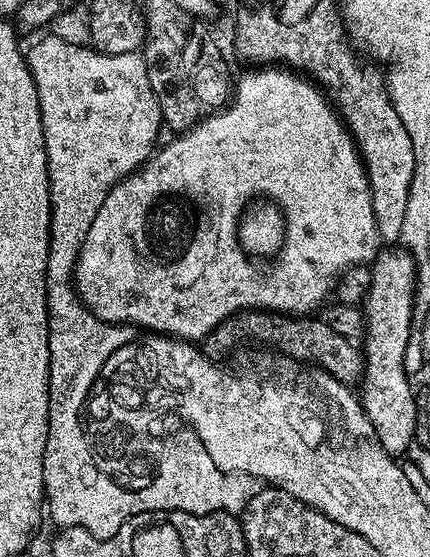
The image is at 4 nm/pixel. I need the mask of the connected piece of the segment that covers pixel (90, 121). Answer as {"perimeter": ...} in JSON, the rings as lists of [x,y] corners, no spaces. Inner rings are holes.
{"perimeter":[[[47,34],[44,40],[39,40],[30,49],[26,49],[25,55],[27,65],[33,74],[33,82],[37,86],[37,98],[41,106],[41,122],[43,123],[43,133],[45,134],[45,146],[47,147],[47,165],[49,166],[49,186],[51,187],[51,241],[49,242],[49,258],[47,259],[47,317],[49,318],[49,430],[47,431],[47,441],[45,442],[45,504],[49,509],[49,516],[56,520],[59,528],[84,528],[89,530],[99,540],[107,540],[129,518],[133,518],[142,512],[188,512],[194,516],[208,516],[211,512],[229,512],[232,514],[242,513],[247,507],[248,500],[251,499],[252,489],[230,488],[227,485],[228,477],[223,473],[211,458],[211,448],[206,448],[207,440],[199,438],[199,428],[195,428],[194,422],[188,416],[183,416],[179,408],[171,408],[168,404],[155,404],[151,401],[151,396],[147,396],[147,388],[140,386],[134,378],[120,378],[111,381],[111,376],[107,376],[107,357],[113,355],[121,346],[130,343],[133,336],[132,332],[124,324],[110,324],[101,318],[97,318],[88,308],[83,305],[83,299],[75,292],[75,267],[77,258],[81,254],[81,246],[85,242],[85,234],[89,234],[89,226],[93,226],[93,218],[97,218],[97,210],[101,210],[101,202],[105,202],[107,191],[114,184],[121,180],[126,180],[131,173],[142,168],[147,163],[149,157],[156,151],[157,143],[155,139],[159,136],[159,128],[164,127],[161,106],[157,102],[157,94],[149,86],[149,74],[147,73],[147,63],[143,61],[142,55],[130,52],[129,54],[117,54],[116,56],[104,56],[90,47],[78,48],[69,42],[61,42],[61,38]],[[94,376],[103,378],[103,390],[105,390],[105,404],[101,406],[83,406],[82,401],[99,400],[86,394],[88,385],[97,386],[92,382]],[[172,472],[179,476],[179,485],[176,488],[159,488],[163,484],[163,479]]]}

